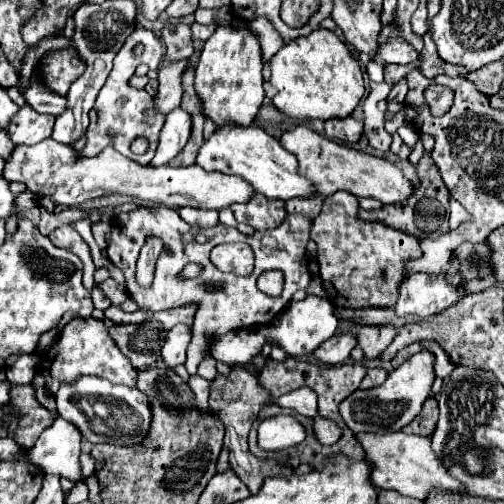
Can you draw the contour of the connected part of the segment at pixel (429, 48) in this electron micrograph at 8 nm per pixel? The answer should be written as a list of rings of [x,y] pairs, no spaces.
[[[424,37],[424,51],[420,53],[422,57],[422,63],[420,63],[420,69],[424,71],[426,77],[436,77],[436,73],[446,73],[450,77],[464,77],[468,71],[464,71],[464,67],[456,67],[456,65],[450,65],[446,61],[442,61],[436,53],[436,45],[432,43],[432,39]]]

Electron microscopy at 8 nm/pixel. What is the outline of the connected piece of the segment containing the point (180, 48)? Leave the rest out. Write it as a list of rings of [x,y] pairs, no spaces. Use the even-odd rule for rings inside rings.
[[[182,21],[168,23],[162,29],[162,37],[164,37],[164,45],[166,45],[164,61],[182,61],[182,59],[192,57],[196,51],[190,27]]]

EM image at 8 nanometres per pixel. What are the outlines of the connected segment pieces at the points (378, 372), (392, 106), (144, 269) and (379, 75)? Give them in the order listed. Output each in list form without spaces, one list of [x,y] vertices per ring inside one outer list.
[[[370,367],[366,371],[366,377],[362,379],[360,383],[360,389],[370,389],[370,387],[378,387],[384,383],[384,379],[388,377],[388,371],[386,369],[380,369],[380,367]]]
[[[406,77],[400,80],[398,85],[392,87],[386,101],[388,102],[387,111],[398,112],[404,106],[404,101],[407,94]]]
[[[150,239],[140,251],[139,260],[136,267],[137,283],[145,288],[151,286],[154,277],[155,263],[158,253],[162,251],[162,241],[160,239]]]
[[[370,61],[370,63],[368,63],[366,73],[368,73],[370,81],[376,81],[376,83],[384,81],[384,65],[382,65],[382,63],[378,63],[378,61]]]

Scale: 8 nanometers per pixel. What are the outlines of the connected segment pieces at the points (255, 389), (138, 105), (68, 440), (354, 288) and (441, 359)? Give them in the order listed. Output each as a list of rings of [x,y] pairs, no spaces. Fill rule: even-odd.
[[[256,355],[256,359],[250,359],[248,363],[238,363],[236,367],[230,367],[228,375],[218,373],[216,379],[212,379],[210,383],[210,399],[208,399],[210,411],[214,411],[224,423],[224,431],[226,431],[224,445],[228,445],[230,449],[230,467],[244,481],[244,485],[250,489],[252,495],[260,491],[266,477],[274,477],[274,475],[292,477],[294,475],[292,469],[280,467],[278,463],[272,463],[272,461],[260,461],[248,451],[248,431],[252,429],[252,423],[258,419],[260,411],[272,405],[270,391],[260,385],[260,371],[262,367],[266,367],[266,361],[268,359],[264,355]]]
[[[138,27],[126,41],[124,41],[124,47],[120,47],[120,51],[116,53],[116,59],[114,59],[114,67],[108,75],[108,81],[104,83],[104,87],[100,89],[98,97],[96,97],[96,103],[94,103],[94,109],[96,109],[96,119],[90,121],[90,127],[86,131],[86,147],[80,151],[80,155],[88,157],[88,155],[98,155],[106,145],[112,145],[118,153],[126,155],[128,159],[136,159],[138,163],[142,165],[148,165],[154,157],[154,151],[156,151],[156,143],[158,143],[158,133],[164,125],[164,115],[156,113],[152,109],[152,97],[146,93],[146,91],[136,91],[134,87],[128,85],[128,79],[134,75],[134,69],[142,63],[146,63],[150,69],[158,69],[160,67],[160,61],[162,61],[162,55],[164,55],[164,47],[162,43],[158,41],[158,37],[150,31],[150,29],[142,29]],[[142,43],[144,45],[144,53],[140,57],[134,57],[132,55],[132,49],[134,45]],[[136,137],[144,137],[148,141],[148,151],[142,153],[142,155],[136,155],[132,153],[130,145]]]
[[[56,417],[54,423],[42,431],[32,451],[24,453],[24,457],[32,459],[32,463],[44,473],[60,475],[72,483],[80,483],[80,439],[80,431],[70,421]]]
[[[338,191],[324,199],[320,215],[312,221],[310,239],[318,245],[318,265],[326,295],[334,307],[342,309],[392,307],[398,297],[404,261],[420,253],[418,239],[380,221],[362,221],[357,211],[358,198]]]
[[[422,340],[419,343],[435,354],[437,358],[434,363],[436,376],[442,379],[449,377],[455,368],[455,365],[452,363],[446,352],[434,341]]]

